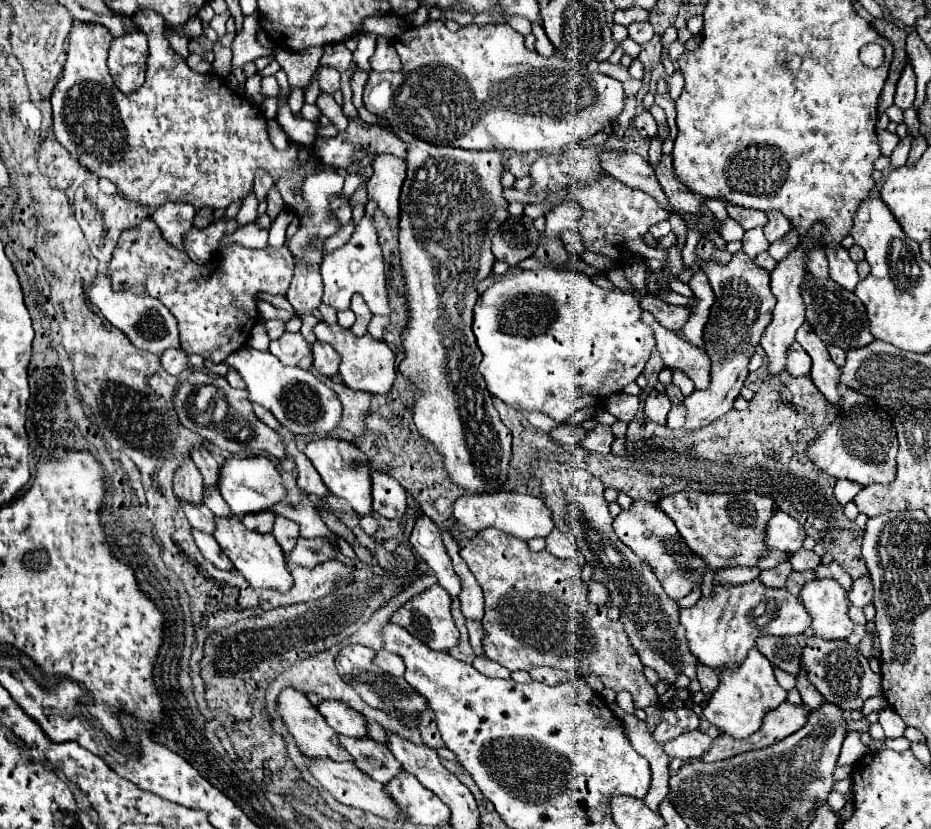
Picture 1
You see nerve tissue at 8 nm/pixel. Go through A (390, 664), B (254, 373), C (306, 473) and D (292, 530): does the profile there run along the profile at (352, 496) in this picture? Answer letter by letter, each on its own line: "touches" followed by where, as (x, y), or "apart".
A: apart
B: touches (320, 438)
C: touches (316, 471)
D: apart

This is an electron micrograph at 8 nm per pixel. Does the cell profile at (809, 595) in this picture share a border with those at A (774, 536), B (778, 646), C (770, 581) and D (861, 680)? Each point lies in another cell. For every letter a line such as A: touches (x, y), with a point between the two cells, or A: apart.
A: apart
B: apart
C: apart
D: touches (826, 639)

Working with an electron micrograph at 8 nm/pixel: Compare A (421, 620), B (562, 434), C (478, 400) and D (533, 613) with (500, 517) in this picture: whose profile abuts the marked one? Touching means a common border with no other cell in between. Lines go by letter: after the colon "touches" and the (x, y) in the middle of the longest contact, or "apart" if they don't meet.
A: apart
B: apart
C: touches (483, 493)
D: touches (501, 530)

